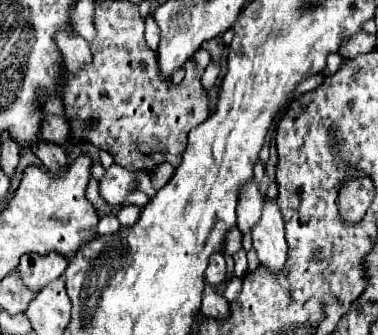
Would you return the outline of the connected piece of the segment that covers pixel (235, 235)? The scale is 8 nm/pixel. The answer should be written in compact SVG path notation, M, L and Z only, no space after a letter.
M232 227L230 233L226 235L226 243L224 243L224 253L226 255L234 255L240 247L242 247L242 233L238 231L238 227Z

